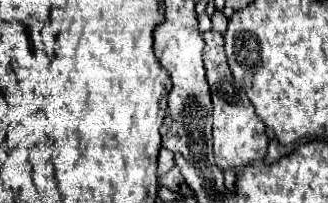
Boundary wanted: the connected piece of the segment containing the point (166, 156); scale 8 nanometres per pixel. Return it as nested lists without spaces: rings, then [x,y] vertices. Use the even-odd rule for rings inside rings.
[[[163,147],[161,153],[159,153],[159,167],[157,167],[157,173],[159,173],[159,175],[165,175],[173,165],[175,165],[175,163],[173,163],[171,151],[167,151],[167,149]]]

